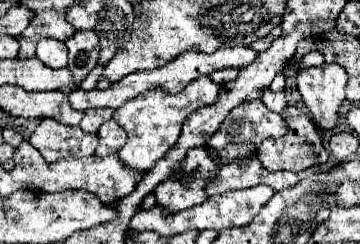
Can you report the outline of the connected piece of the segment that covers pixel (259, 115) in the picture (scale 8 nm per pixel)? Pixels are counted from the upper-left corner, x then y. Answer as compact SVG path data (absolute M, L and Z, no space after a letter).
M248 100L226 116L226 120L222 122L222 128L208 140L206 146L210 150L214 150L224 164L226 162L232 164L232 162L240 160L242 156L254 156L254 152L256 152L258 144L262 144L262 140L278 138L278 136L284 136L286 132L288 132L288 126L280 114L274 114L272 110L268 110L262 100Z

